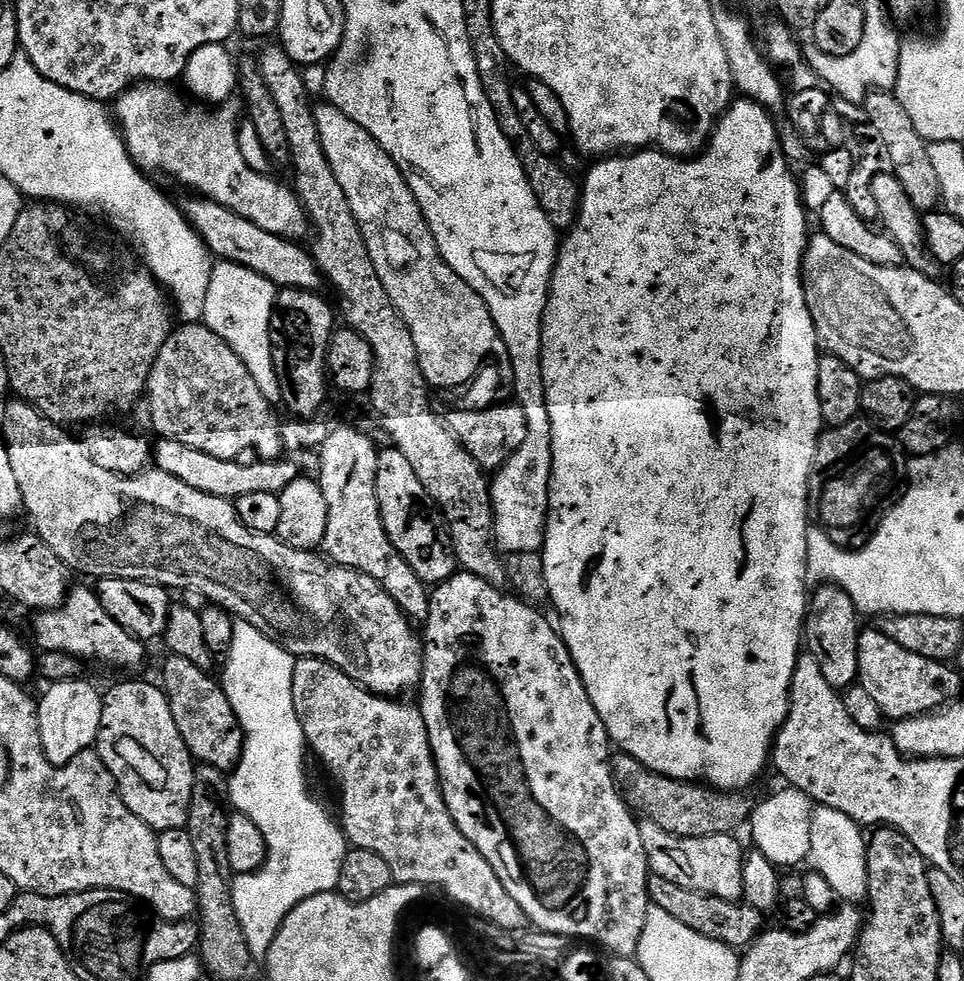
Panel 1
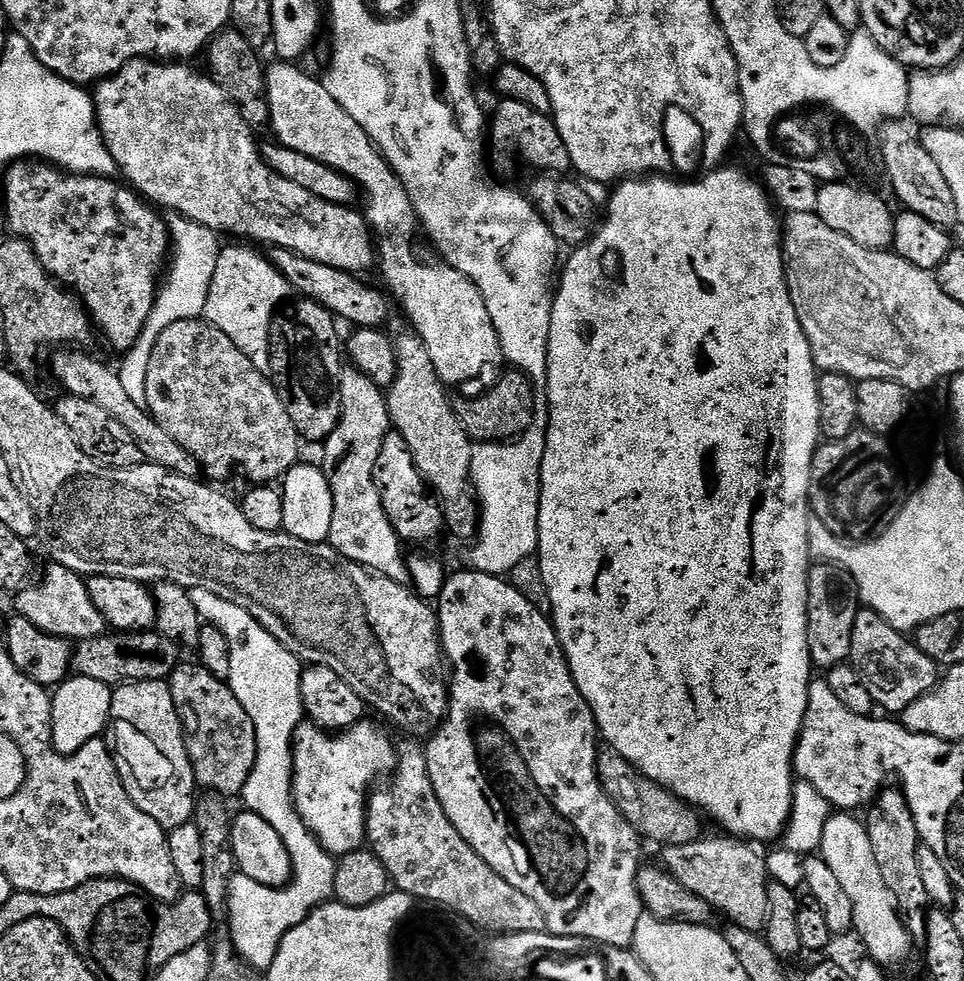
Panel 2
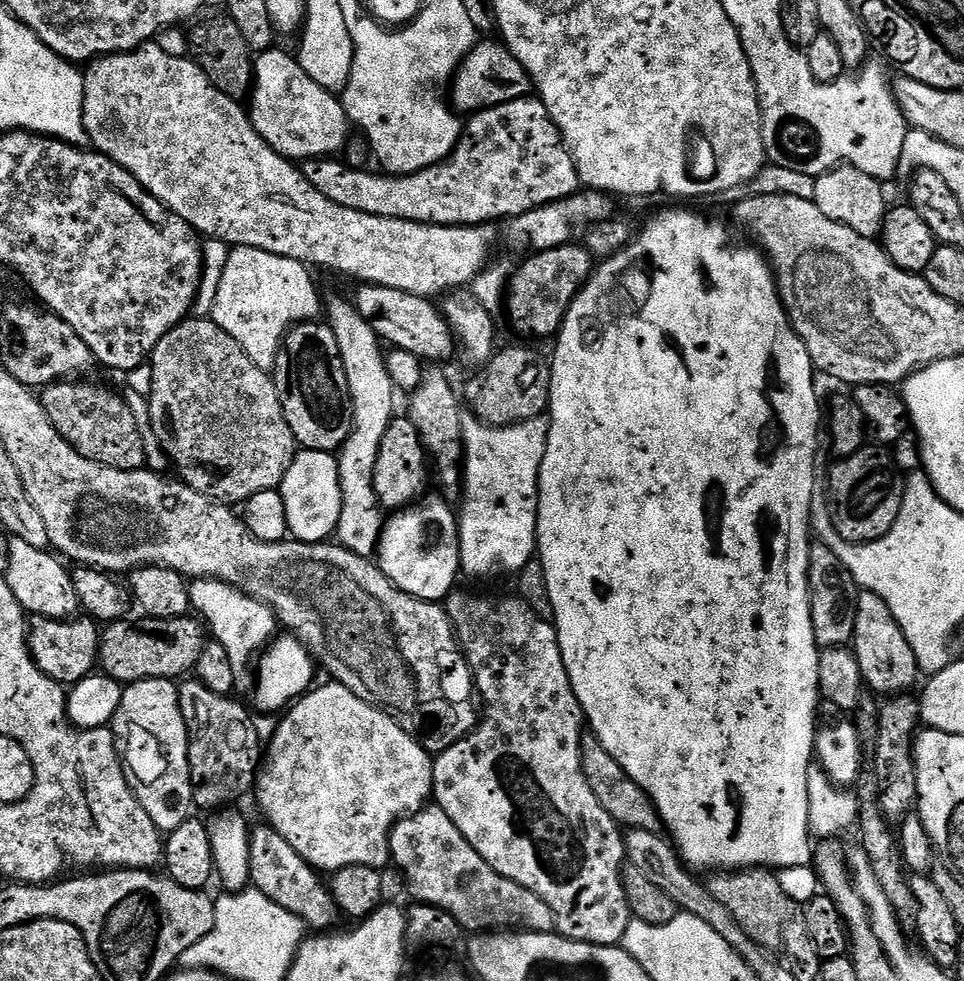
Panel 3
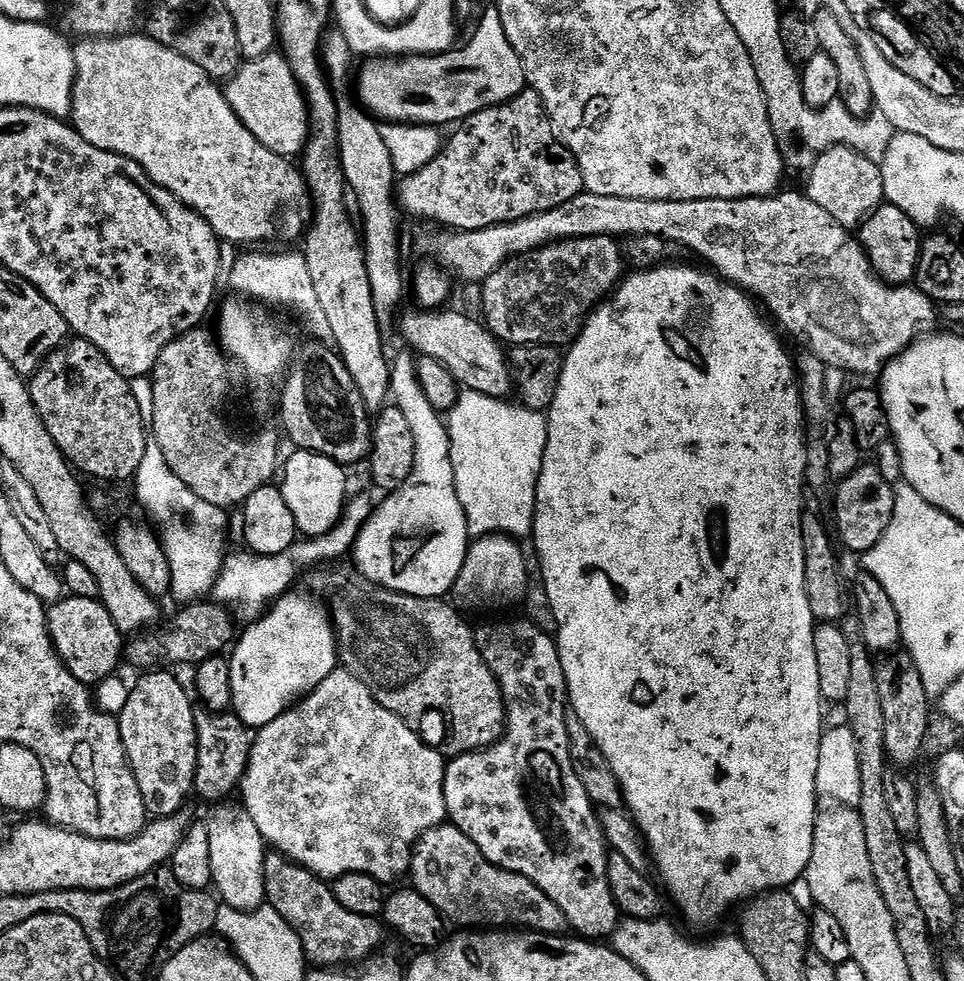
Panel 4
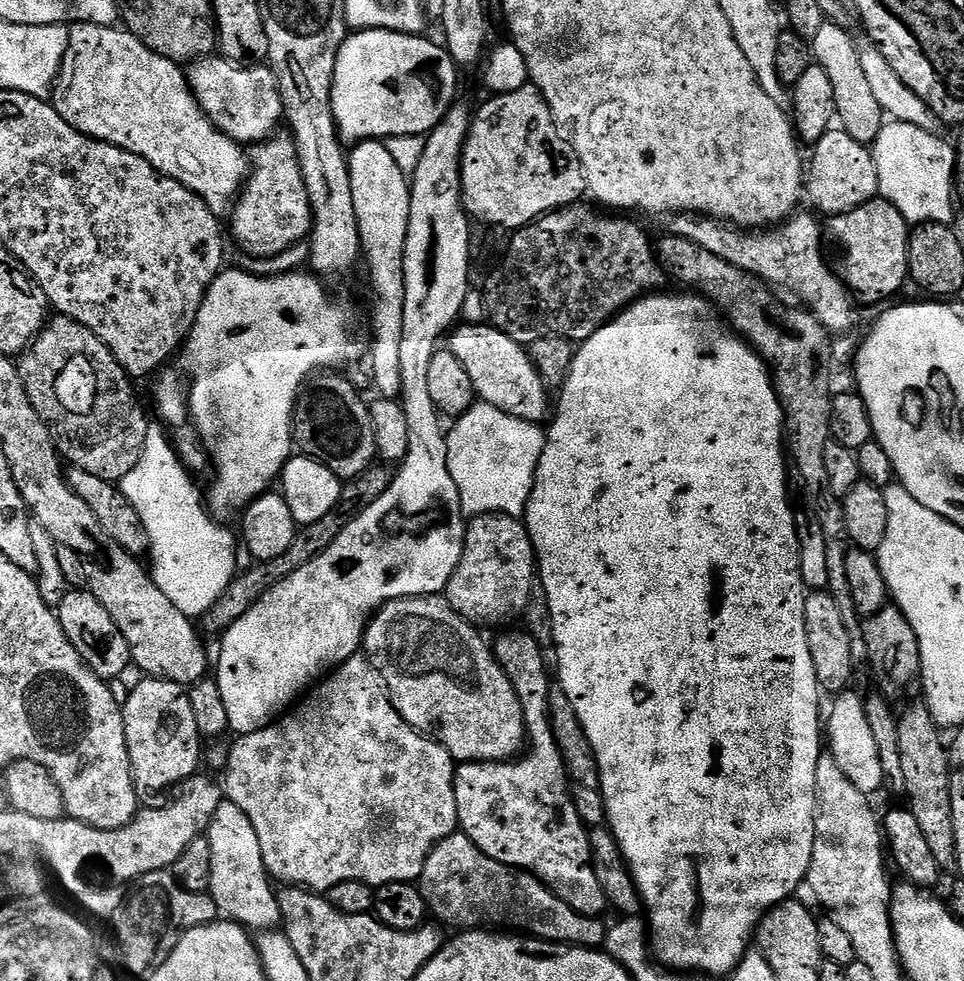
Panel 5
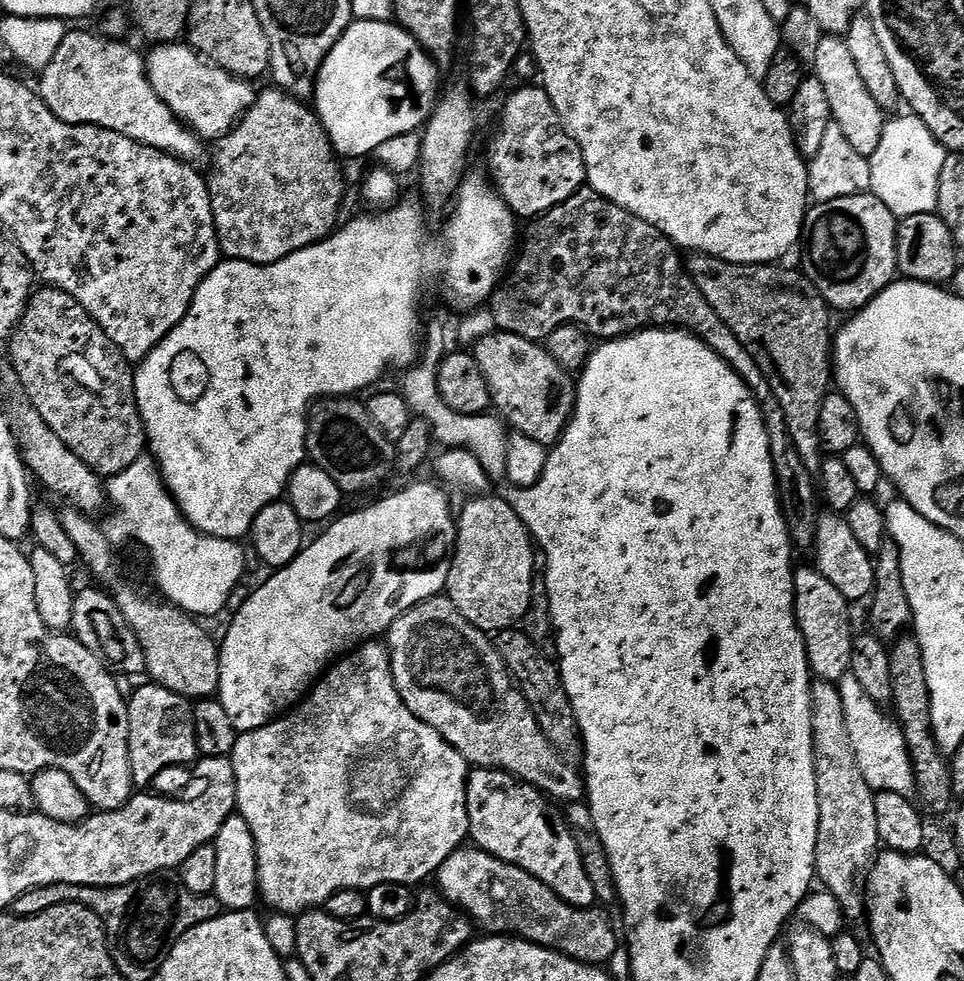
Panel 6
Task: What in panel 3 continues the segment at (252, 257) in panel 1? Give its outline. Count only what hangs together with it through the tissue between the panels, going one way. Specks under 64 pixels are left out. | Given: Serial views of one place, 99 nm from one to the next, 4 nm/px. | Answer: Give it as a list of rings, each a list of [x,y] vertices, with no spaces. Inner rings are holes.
[[[374,284],[357,289],[354,303],[358,314],[366,318],[385,345],[406,350],[424,362],[440,362],[436,360],[444,360],[451,354],[454,349],[452,327],[444,319],[441,309],[432,305],[435,303],[431,299],[393,288],[377,288]]]

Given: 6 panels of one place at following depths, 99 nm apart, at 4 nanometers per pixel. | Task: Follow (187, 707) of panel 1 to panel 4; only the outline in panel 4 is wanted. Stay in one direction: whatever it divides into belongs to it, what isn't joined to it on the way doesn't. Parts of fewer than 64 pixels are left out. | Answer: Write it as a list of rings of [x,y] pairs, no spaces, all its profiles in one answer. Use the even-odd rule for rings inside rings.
[[[196,712],[196,773],[192,783],[195,795],[212,802],[224,802],[244,782],[248,755],[254,739],[253,729],[236,717],[235,712]]]

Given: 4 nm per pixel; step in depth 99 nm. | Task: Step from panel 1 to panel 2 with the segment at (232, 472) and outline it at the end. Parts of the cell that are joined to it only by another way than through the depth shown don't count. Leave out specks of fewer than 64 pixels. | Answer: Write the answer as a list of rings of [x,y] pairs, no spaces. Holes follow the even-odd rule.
[[[68,350],[65,356],[60,356],[56,360],[56,380],[64,387],[63,391],[69,396],[76,396],[86,402],[94,402],[94,406],[102,406],[114,422],[122,422],[126,430],[130,430],[130,438],[138,442],[138,450],[142,450],[145,461],[154,466],[162,466],[166,471],[178,474],[182,478],[197,479],[201,475],[200,464],[162,426],[158,426],[147,408],[140,408],[135,402],[130,402],[130,397],[126,394],[126,389],[122,386],[122,378],[115,367],[103,364],[96,356],[79,356],[79,351]]]

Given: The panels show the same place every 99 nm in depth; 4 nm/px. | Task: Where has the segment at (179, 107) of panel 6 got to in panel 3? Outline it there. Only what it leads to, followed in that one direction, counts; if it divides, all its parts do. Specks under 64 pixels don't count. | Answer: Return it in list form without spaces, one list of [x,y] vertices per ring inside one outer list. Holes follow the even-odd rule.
[[[272,48],[255,57],[251,100],[250,119],[254,130],[287,160],[303,162],[332,158],[343,153],[349,143],[350,121],[343,101],[316,84],[291,53]]]

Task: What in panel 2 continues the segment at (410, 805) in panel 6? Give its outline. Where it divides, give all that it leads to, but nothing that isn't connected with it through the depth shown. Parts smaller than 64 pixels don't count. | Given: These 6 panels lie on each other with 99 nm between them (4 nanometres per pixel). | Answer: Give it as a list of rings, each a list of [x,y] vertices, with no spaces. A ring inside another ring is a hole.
[[[311,722],[301,723],[297,728],[292,746],[292,801],[302,822],[314,834],[314,838],[330,853],[333,858],[339,858],[351,852],[361,851],[365,847],[368,831],[368,796],[374,785],[385,776],[391,777],[396,771],[398,748],[392,745],[392,740],[376,724],[361,722],[351,724],[335,734],[316,727]]]

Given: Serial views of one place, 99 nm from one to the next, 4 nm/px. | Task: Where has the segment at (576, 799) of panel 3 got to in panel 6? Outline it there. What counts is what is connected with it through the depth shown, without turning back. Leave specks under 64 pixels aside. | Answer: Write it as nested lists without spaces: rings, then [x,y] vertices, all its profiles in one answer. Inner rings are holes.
[[[473,767],[468,774],[466,810],[470,814],[468,835],[475,847],[481,848],[486,854],[502,862],[526,870],[526,874],[550,886],[554,894],[558,894],[566,903],[572,904],[575,908],[590,908],[597,903],[594,885],[582,866],[582,854],[578,854],[576,832],[568,827],[568,821],[562,815],[561,809],[543,792],[508,772],[498,771],[497,768]]]

